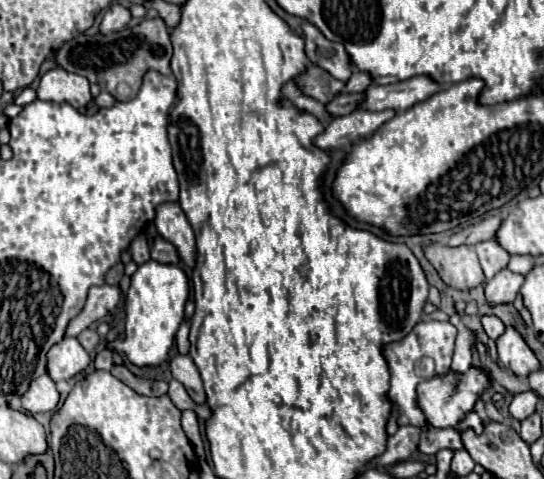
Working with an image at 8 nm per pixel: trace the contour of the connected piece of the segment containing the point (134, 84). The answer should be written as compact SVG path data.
M160 17L144 19L140 25L132 29L124 27L122 31L110 35L102 35L102 33L78 35L54 51L54 63L58 67L70 73L78 73L86 77L90 83L98 83L104 91L110 91L114 97L116 97L116 87L120 83L126 83L132 89L132 93L136 93L140 89L142 75L148 69L154 69L162 75L172 75L170 59L172 59L170 31Z

